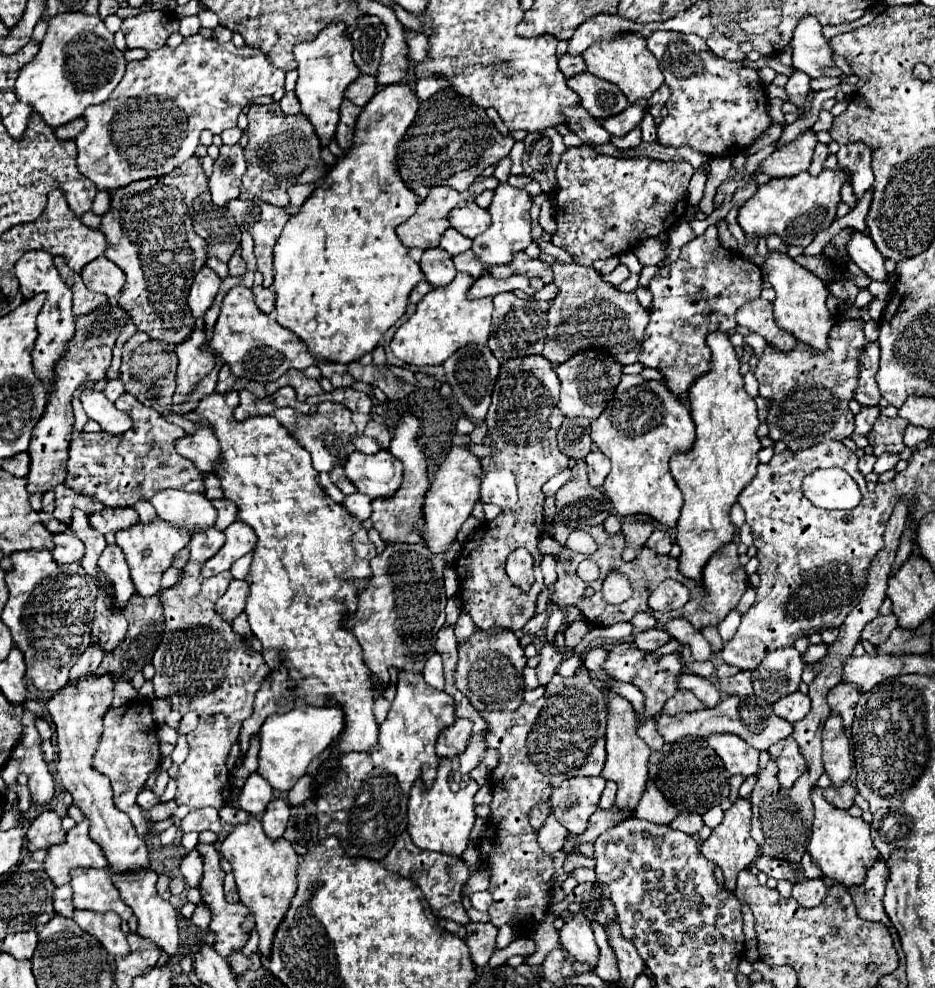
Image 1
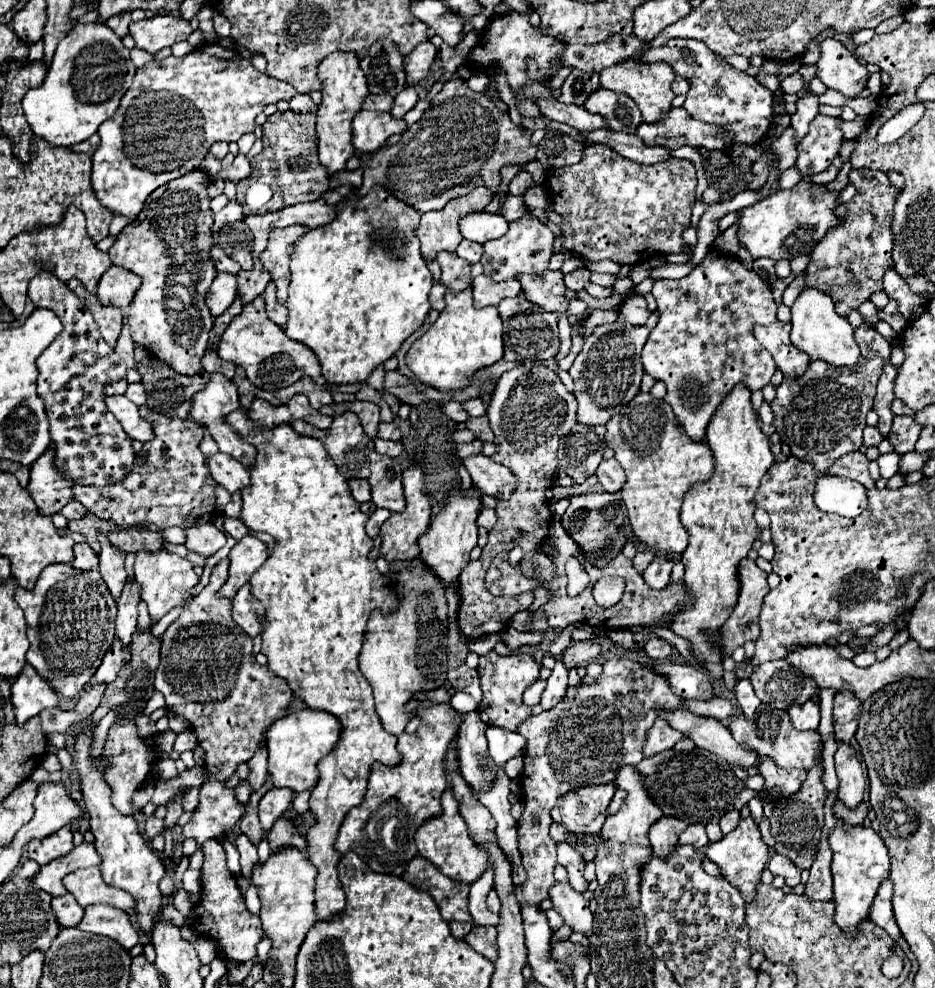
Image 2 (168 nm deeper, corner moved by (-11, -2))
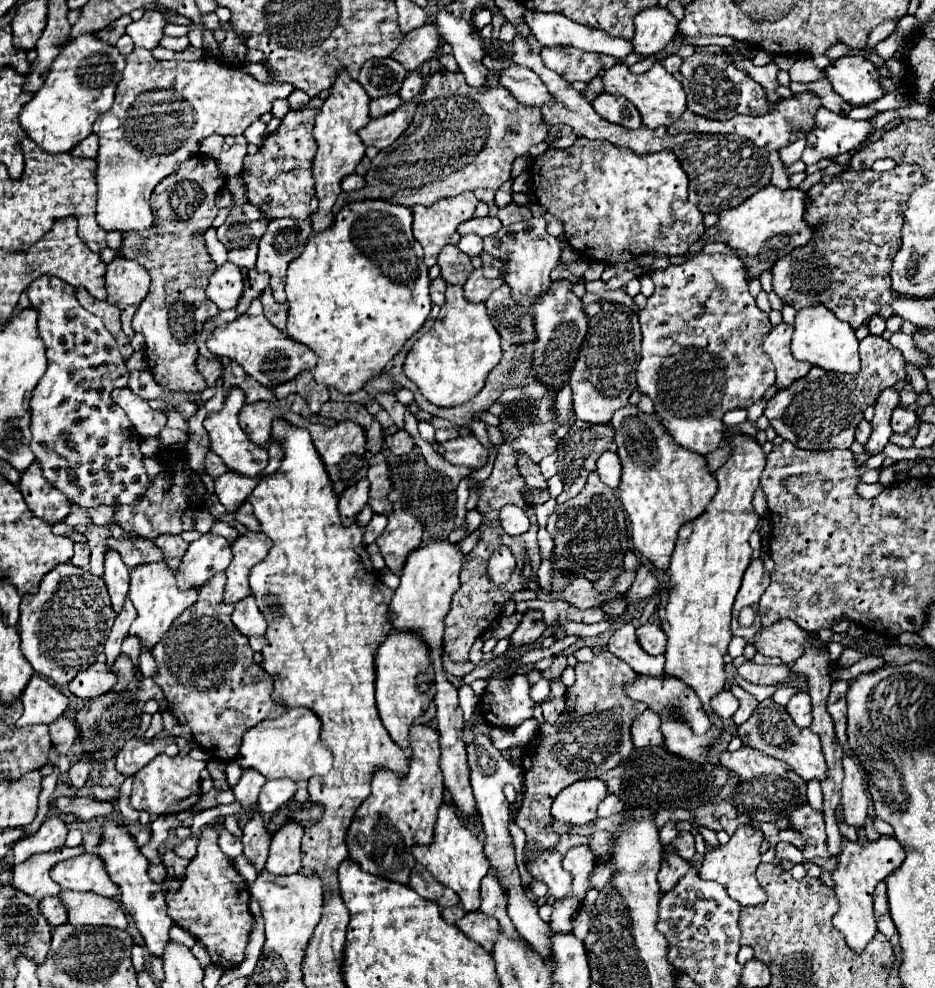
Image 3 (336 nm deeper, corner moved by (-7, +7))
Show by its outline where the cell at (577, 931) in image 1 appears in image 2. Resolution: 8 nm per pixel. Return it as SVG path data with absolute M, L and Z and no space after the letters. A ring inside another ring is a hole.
M557 882L549 894L555 912L561 914L561 918L565 920L565 924L573 928L573 932L585 934L589 942L589 936L593 934L593 914L589 910L589 902L579 892L575 892L569 884Z

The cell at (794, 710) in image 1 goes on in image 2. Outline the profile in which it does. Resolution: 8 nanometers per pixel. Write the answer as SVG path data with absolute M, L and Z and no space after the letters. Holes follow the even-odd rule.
M807 700L805 704L795 704L789 710L791 724L797 730L817 730L819 726L819 704L813 700Z

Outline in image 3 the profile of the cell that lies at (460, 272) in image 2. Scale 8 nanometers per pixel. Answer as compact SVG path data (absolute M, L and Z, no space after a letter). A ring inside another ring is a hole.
M455 245L443 247L443 251L437 255L437 265L441 267L441 277L449 285L463 285L471 275L469 257L463 255Z

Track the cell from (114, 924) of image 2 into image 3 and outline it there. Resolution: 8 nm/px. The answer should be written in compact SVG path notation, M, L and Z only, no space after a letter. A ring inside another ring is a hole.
M61 891L59 899L67 907L71 925L109 925L127 929L127 917L115 899L75 891Z

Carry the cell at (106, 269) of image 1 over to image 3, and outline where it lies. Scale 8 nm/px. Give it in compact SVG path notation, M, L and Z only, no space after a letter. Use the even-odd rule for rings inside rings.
M115 259L107 265L107 293L109 303L125 303L139 307L149 291L149 273L137 261Z

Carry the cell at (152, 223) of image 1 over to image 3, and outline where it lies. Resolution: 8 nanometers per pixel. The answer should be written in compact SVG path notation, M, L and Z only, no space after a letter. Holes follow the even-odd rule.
M195 155L187 159L187 163L165 177L151 195L151 205L161 233L157 233L153 227L147 233L125 237L125 249L135 253L135 259L141 261L147 253L145 267L151 275L151 289L133 317L133 331L143 333L145 337L147 365L153 371L155 381L171 391L189 393L193 403L199 403L195 395L207 389L205 377L195 365L199 353L195 335L201 333L207 319L219 313L219 307L215 307L215 303L211 303L205 295L205 287L217 265L211 261L205 249L203 233L211 227L211 221L219 213L215 197L223 185L225 175L219 171L213 157Z

